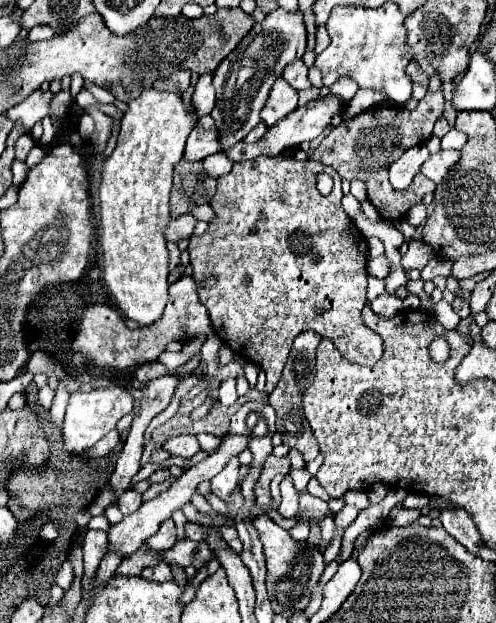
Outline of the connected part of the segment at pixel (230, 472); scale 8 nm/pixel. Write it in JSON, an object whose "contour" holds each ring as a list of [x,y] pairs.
{"contour":[[[234,458],[230,460],[230,464],[226,464],[226,468],[218,476],[212,478],[212,492],[226,504],[230,502],[230,494],[238,486],[238,468],[240,468],[238,458]]]}

